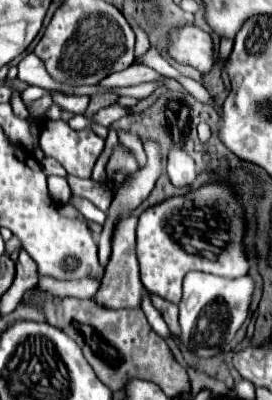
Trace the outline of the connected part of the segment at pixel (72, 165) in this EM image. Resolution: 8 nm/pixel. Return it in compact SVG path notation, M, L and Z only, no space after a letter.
M53 103L53 105L45 111L47 123L43 123L43 127L41 127L39 147L41 147L41 151L43 151L47 157L57 159L57 161L65 167L65 171L67 171L69 175L89 179L89 177L91 177L91 171L93 171L93 165L95 165L95 161L97 161L97 157L99 157L101 151L103 151L105 141L103 141L101 137L97 137L91 129L73 131L65 121L59 121L59 119L61 119L61 113L63 113L63 109L61 109L57 103Z

